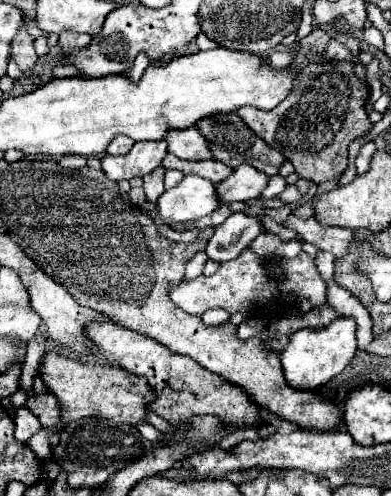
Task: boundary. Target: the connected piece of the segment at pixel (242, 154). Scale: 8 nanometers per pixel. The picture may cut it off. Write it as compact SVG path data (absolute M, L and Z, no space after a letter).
M217 113L217 115L211 115L211 117L199 119L195 127L197 127L197 129L203 133L203 137L207 139L213 159L229 165L231 169L239 167L241 163L249 163L249 165L253 165L255 169L259 169L259 171L263 171L263 173L267 173L267 175L277 175L281 163L285 161L285 157L283 157L279 151L271 149L261 137L257 137L257 135L243 123L243 119L241 119L237 113Z

